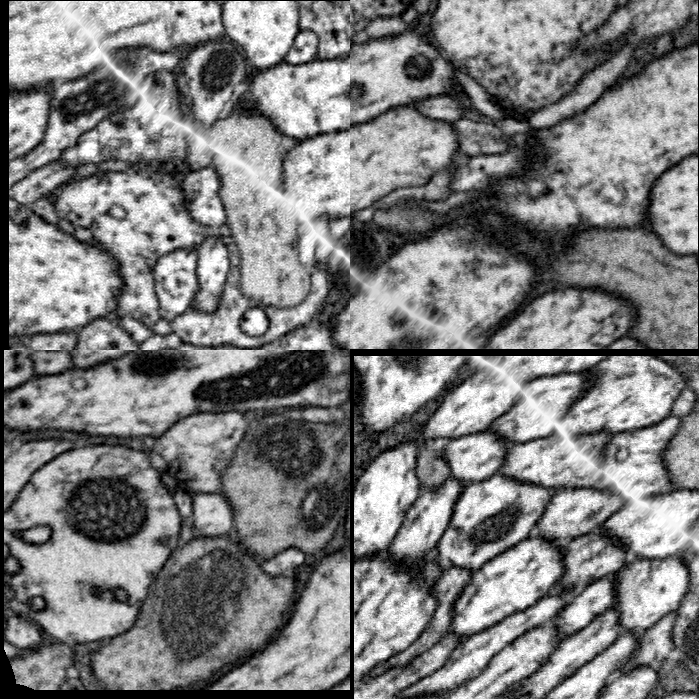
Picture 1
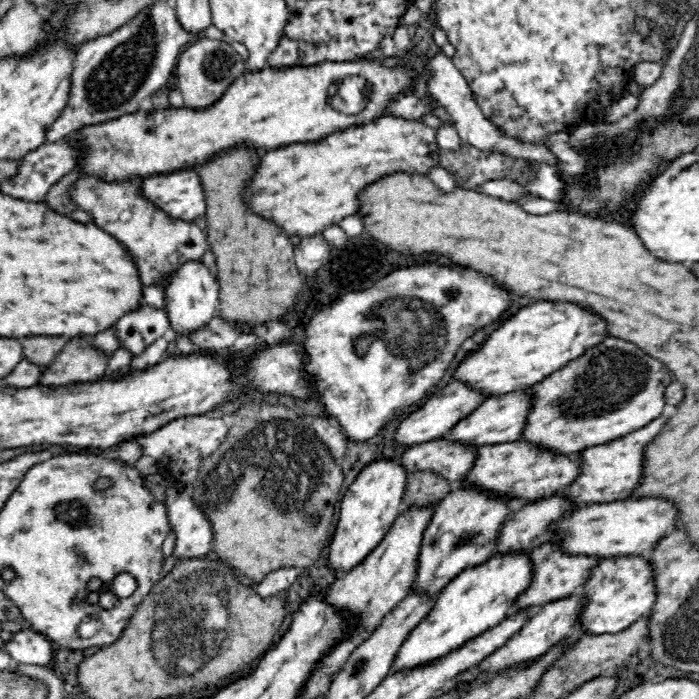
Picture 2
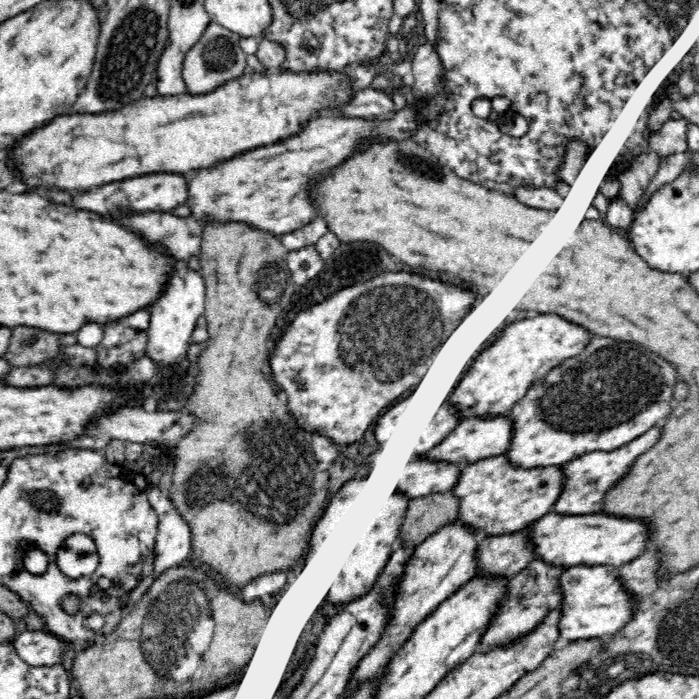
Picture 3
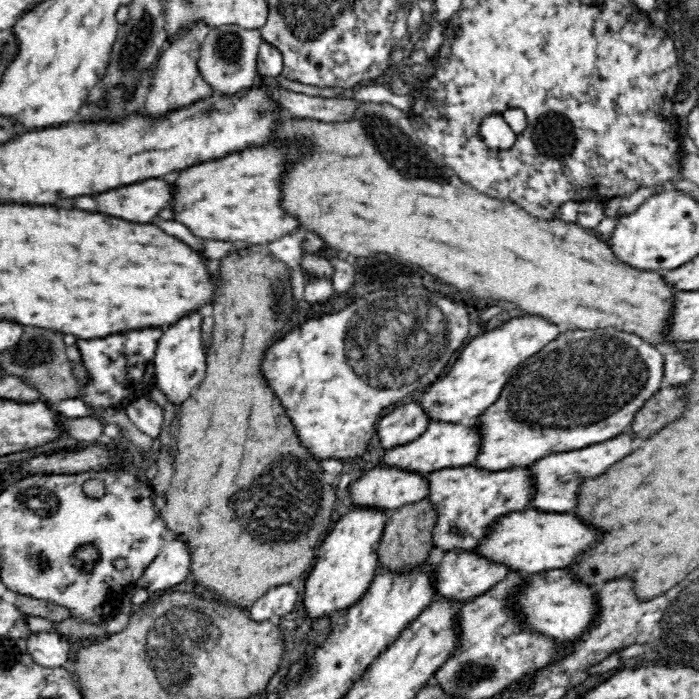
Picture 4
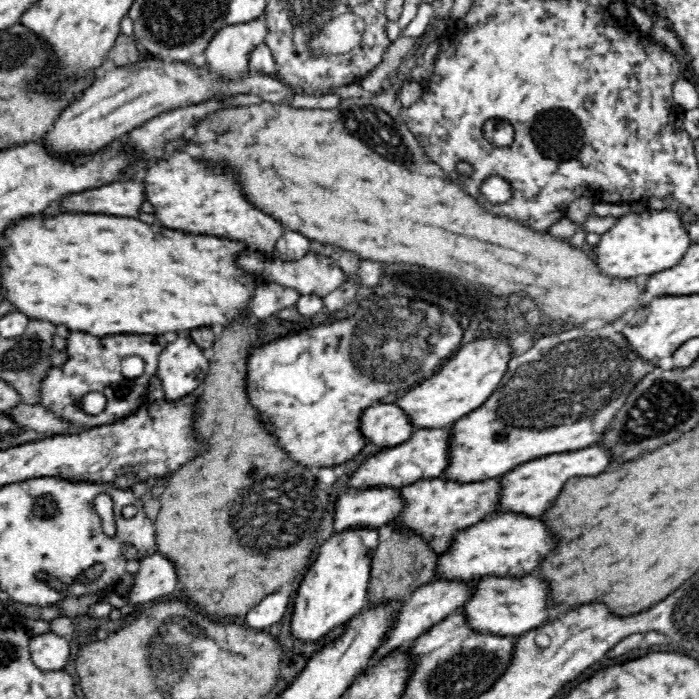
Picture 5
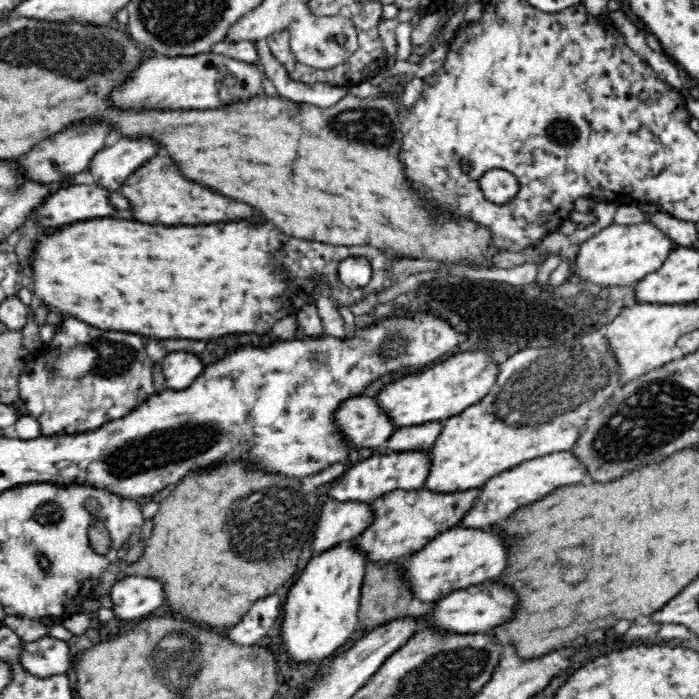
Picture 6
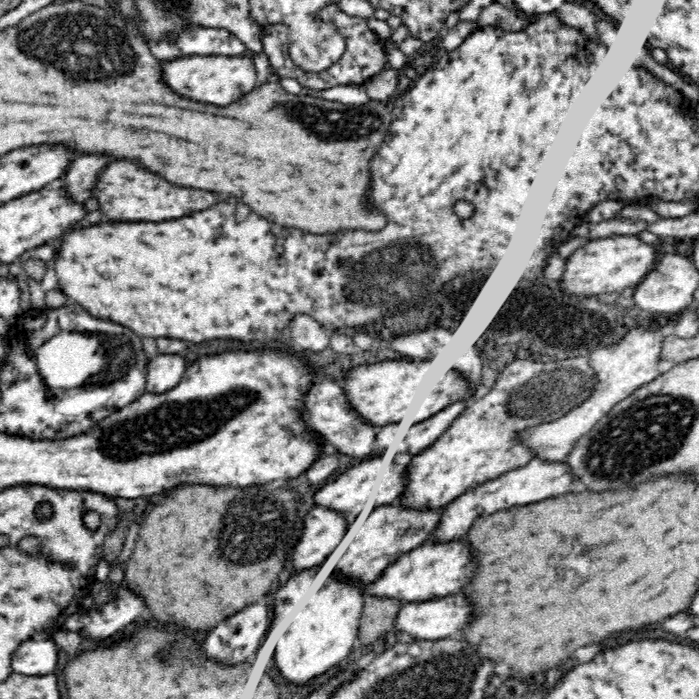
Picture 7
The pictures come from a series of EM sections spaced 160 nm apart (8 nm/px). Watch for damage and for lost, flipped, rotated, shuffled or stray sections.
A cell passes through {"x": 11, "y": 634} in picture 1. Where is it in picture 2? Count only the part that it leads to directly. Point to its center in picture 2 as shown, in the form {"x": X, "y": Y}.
{"x": 28, "y": 647}

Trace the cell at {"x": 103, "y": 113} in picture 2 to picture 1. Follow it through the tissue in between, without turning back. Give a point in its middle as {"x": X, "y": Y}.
{"x": 79, "y": 106}

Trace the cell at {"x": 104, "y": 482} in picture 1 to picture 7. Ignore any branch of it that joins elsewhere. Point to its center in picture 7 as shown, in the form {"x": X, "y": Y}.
{"x": 20, "y": 595}

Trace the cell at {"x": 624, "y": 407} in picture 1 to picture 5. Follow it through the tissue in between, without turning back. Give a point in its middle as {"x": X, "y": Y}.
{"x": 560, "y": 396}

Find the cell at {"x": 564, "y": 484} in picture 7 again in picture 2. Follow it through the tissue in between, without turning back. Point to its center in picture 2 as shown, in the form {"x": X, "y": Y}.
{"x": 612, "y": 472}

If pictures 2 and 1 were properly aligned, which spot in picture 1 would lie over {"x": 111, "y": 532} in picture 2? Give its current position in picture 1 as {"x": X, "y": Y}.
{"x": 117, "y": 525}

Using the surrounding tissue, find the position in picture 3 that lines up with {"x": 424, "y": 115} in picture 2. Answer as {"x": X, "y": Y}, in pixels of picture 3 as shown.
{"x": 415, "y": 109}

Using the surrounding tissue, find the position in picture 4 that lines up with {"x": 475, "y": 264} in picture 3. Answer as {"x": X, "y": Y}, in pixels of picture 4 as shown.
{"x": 485, "y": 270}

